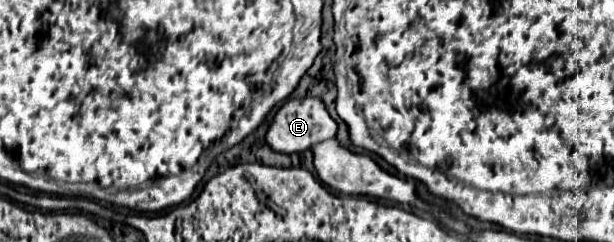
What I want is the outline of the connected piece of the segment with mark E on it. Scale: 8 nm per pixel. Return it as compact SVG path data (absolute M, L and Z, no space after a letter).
M305 97L305 99L289 99L273 117L265 141L269 143L269 147L277 153L299 153L309 149L311 145L331 139L337 133L337 123L331 119L331 115L327 113L325 105L321 99L313 99L313 97Z

